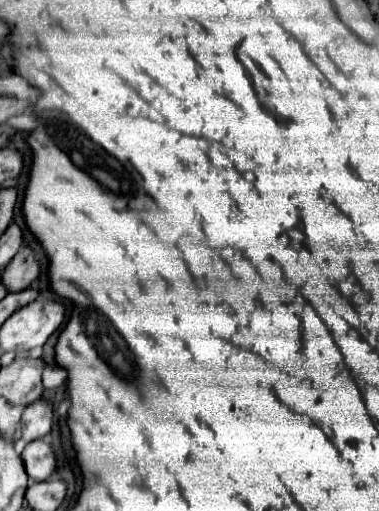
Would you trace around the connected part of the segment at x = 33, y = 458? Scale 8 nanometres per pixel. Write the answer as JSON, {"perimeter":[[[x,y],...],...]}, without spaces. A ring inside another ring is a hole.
{"perimeter":[[[41,439],[27,443],[21,459],[23,459],[29,479],[33,479],[33,481],[47,481],[57,465],[55,455],[53,455],[53,447]]]}

